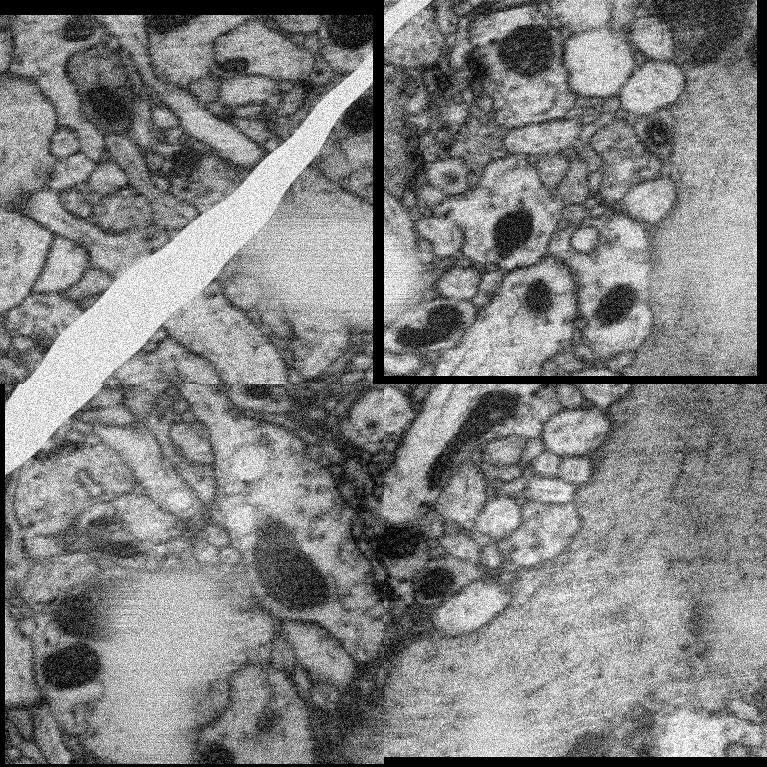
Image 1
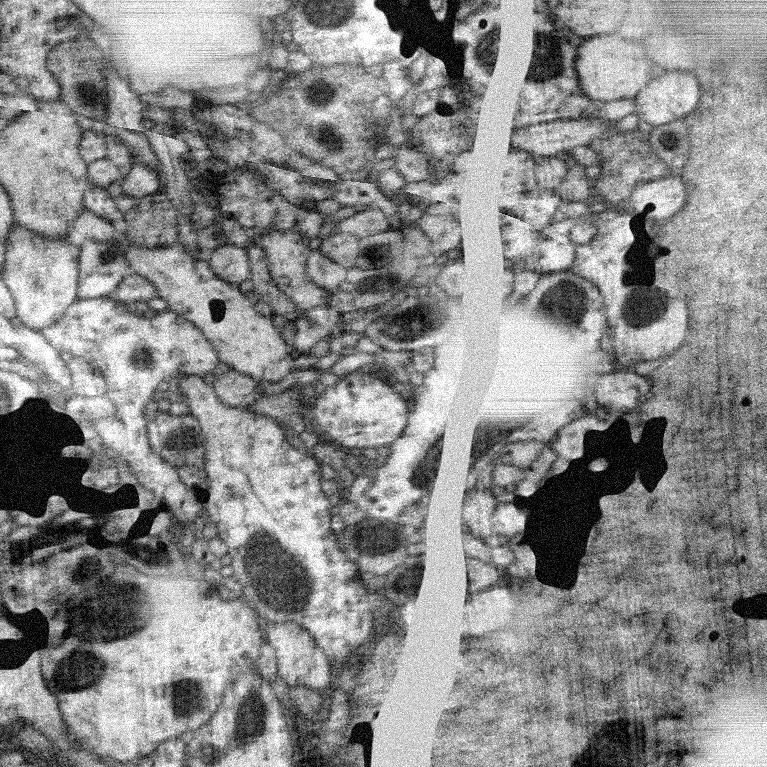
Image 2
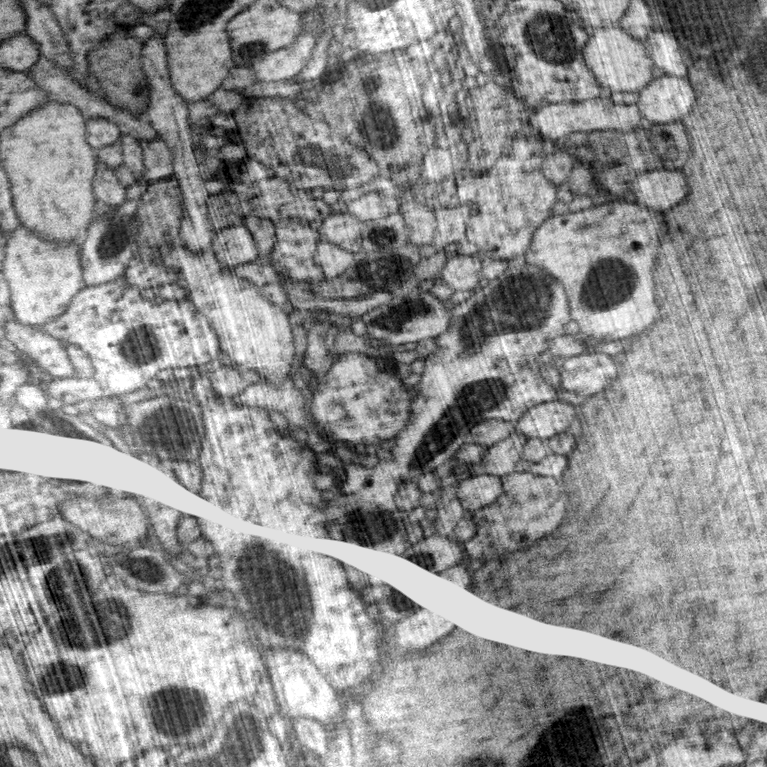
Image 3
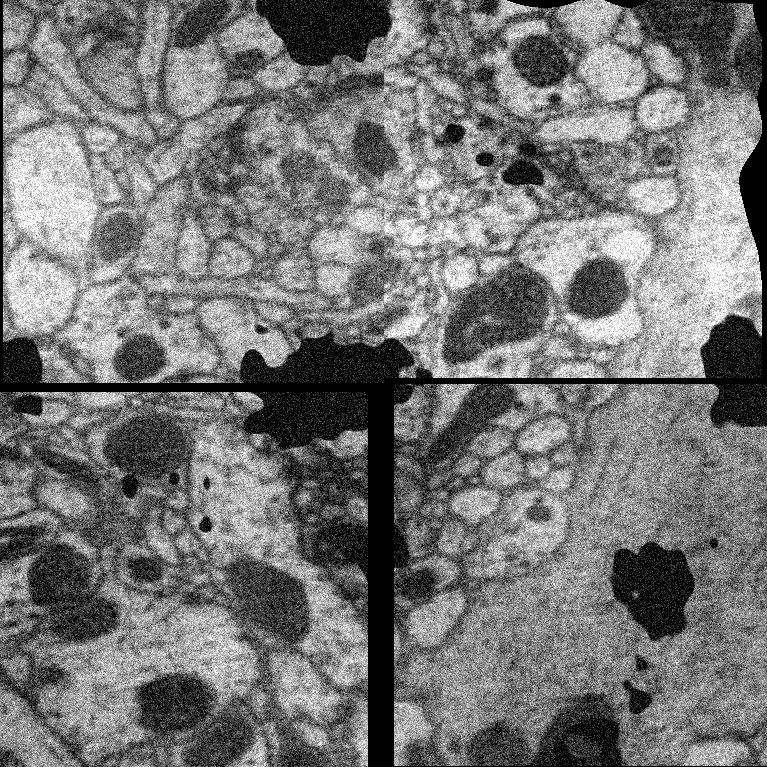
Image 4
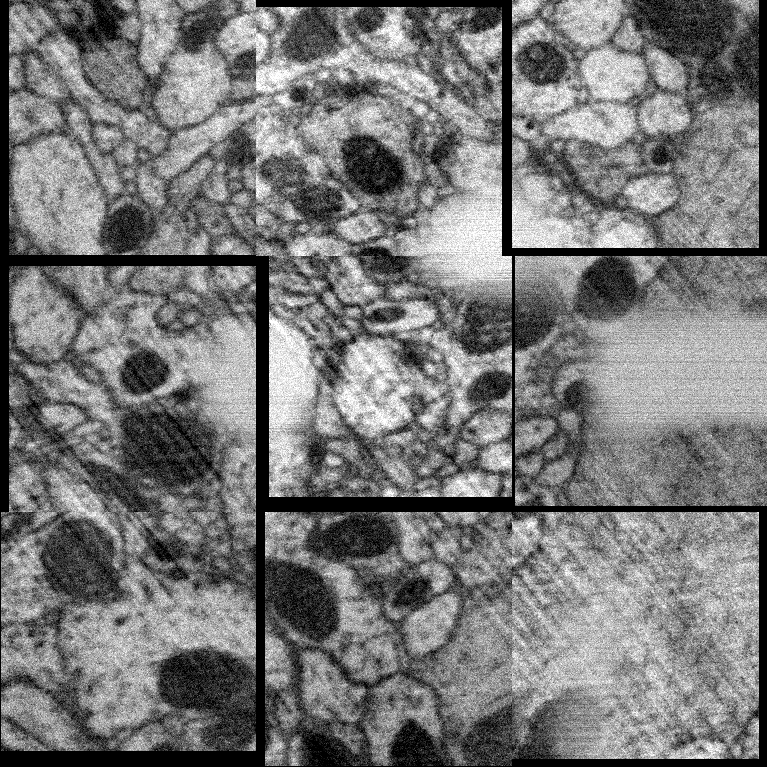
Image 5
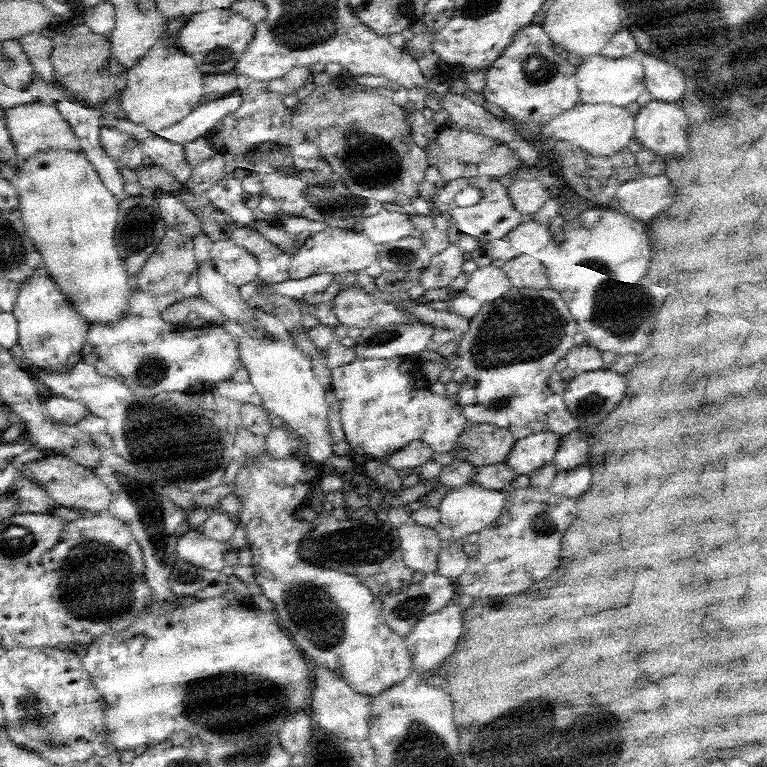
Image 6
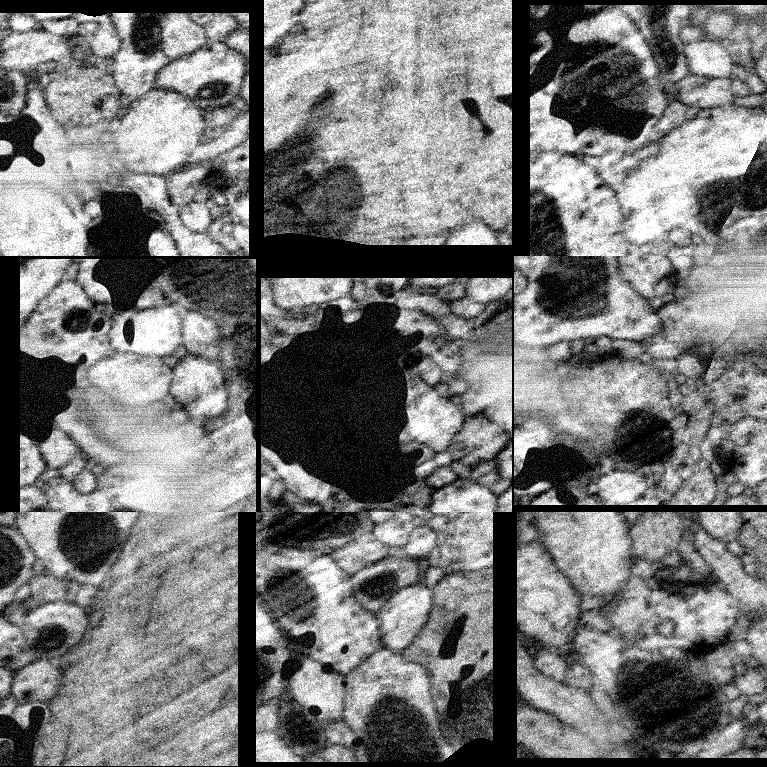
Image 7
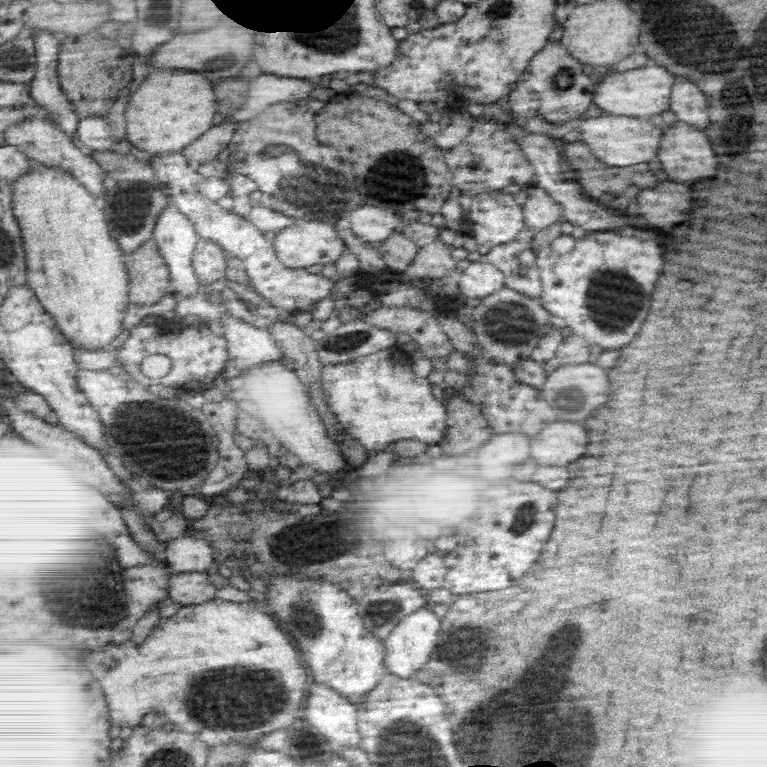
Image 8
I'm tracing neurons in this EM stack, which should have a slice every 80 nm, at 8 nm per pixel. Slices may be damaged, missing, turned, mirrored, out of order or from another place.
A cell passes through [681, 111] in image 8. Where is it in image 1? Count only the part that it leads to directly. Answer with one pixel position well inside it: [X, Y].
[649, 33]

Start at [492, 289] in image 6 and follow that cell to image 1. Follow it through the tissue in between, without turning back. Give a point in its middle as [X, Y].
[461, 284]

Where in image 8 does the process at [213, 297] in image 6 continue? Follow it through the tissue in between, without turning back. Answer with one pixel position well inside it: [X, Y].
[248, 345]

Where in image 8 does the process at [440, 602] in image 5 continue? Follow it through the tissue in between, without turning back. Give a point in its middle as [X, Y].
[409, 645]

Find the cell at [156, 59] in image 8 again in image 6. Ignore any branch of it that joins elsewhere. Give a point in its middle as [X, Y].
[217, 37]

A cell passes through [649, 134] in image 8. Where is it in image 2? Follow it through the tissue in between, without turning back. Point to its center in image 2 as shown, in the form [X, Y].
[546, 140]

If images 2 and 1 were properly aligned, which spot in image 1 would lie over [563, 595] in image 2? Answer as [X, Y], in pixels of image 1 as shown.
[543, 595]

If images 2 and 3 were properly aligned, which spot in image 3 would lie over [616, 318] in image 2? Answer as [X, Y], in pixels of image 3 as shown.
[581, 302]

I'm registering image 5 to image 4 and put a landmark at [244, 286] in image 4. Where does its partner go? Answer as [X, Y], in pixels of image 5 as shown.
[249, 297]

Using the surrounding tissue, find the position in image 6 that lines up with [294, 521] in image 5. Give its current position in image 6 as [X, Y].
[301, 528]

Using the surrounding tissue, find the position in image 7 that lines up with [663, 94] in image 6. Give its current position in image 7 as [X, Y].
[195, 342]

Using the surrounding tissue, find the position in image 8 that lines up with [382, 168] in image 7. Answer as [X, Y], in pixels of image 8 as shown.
[623, 707]

